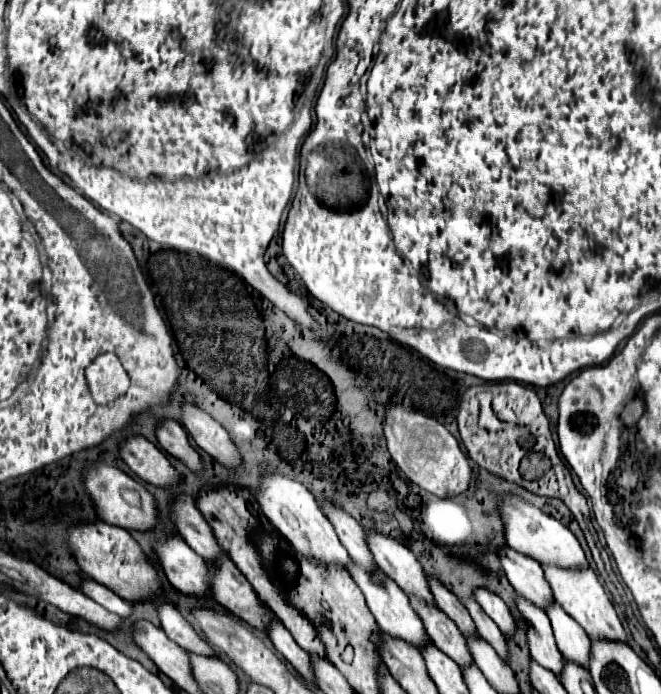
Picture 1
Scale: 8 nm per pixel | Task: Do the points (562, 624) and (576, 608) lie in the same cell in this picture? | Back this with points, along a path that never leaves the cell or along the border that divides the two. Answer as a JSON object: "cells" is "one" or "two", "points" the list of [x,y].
{"cells":"two","points":[[554,601],[557,601],[561,608],[578,625],[581,625],[581,628],[585,630],[591,640]]}

